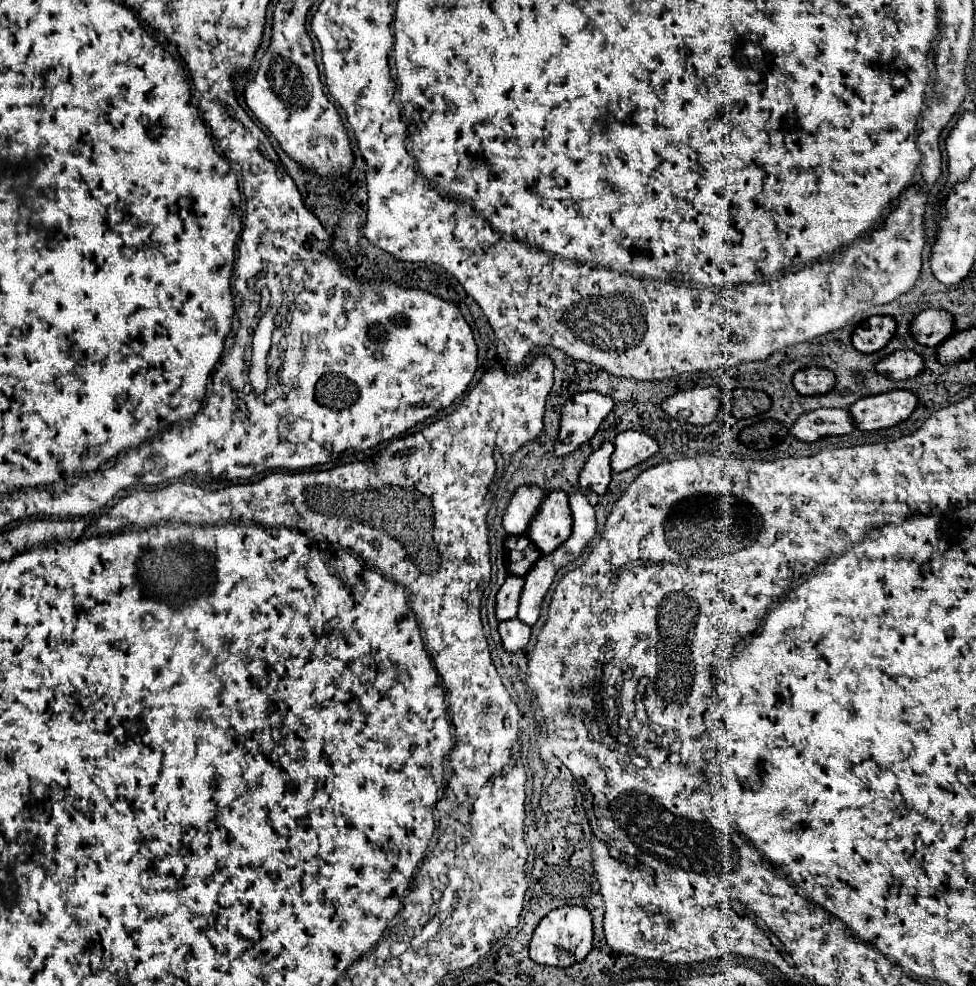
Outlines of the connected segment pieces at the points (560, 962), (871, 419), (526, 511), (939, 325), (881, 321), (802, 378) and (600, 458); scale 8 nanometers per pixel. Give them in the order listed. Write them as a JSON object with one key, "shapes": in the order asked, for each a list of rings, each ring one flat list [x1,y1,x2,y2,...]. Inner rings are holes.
{"shapes":[[[560,907,550,911,536,927,530,941,530,959,538,965,570,967,584,961,592,949,592,917,584,907]],[[898,389,860,399,850,407,850,413,854,417,854,423,858,423,856,425,858,429,876,431,906,421,916,407,918,407,916,393]],[[536,485,518,487,504,517,502,517,502,525,504,525,506,533,508,535,524,535,544,499,546,499,546,491,542,491]],[[926,309,914,317,910,331,918,343,938,347,954,333,954,317,944,309]],[[870,317,854,329,852,343,862,353,876,353,888,345,894,331,896,321,892,317]],[[806,367,794,375,794,389,800,395,822,395,834,389,836,375,830,369]],[[604,443,588,457,584,469,580,471,580,487,584,493,596,493,596,495,608,493,608,485,612,477,612,467,610,467,612,453,614,453,614,445]]]}

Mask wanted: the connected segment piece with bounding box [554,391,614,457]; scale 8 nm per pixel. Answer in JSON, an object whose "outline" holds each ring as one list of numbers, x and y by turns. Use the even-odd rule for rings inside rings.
{"outline":[[594,391,578,393,570,401,566,401,554,453,558,457,566,457,574,453,582,443,588,443,606,415,612,411,612,407,614,401,608,395,600,395]]}

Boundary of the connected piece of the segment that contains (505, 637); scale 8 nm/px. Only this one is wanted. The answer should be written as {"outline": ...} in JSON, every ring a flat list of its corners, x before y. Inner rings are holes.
{"outline":[[520,619,502,621,498,629,500,629,502,645,504,645,504,649,508,653,522,651,528,645,528,641,530,641,530,627,526,623,522,623]]}

